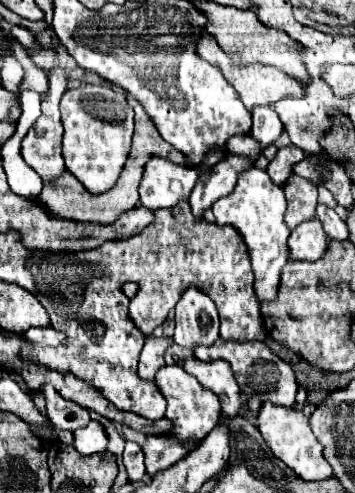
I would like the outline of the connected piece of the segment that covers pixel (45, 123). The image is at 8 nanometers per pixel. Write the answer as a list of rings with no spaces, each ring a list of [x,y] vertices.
[[[56,67],[48,73],[48,81],[50,81],[50,91],[48,95],[42,97],[42,115],[36,119],[36,123],[30,127],[30,131],[26,133],[26,137],[22,139],[22,157],[24,161],[42,177],[44,183],[48,181],[56,181],[56,177],[60,177],[60,173],[64,173],[64,157],[62,157],[62,135],[64,135],[64,127],[60,125],[60,111],[58,111],[58,103],[60,97],[66,91],[66,73],[64,69]]]

